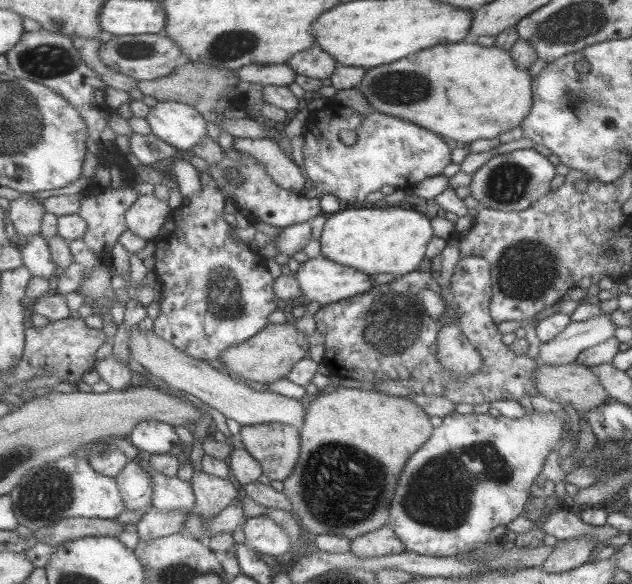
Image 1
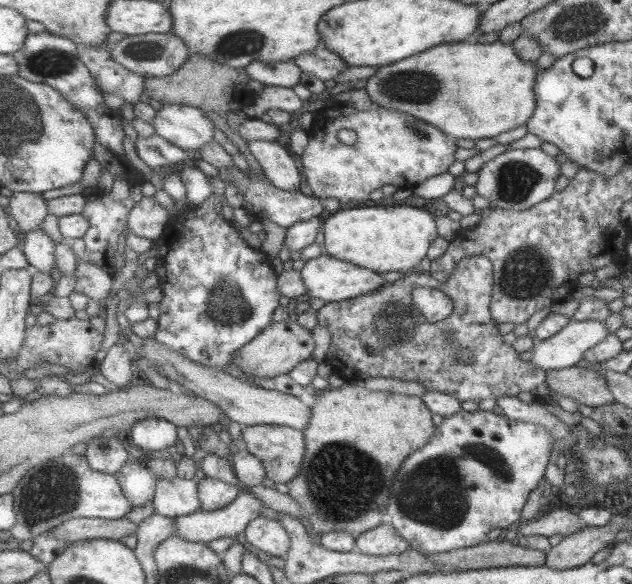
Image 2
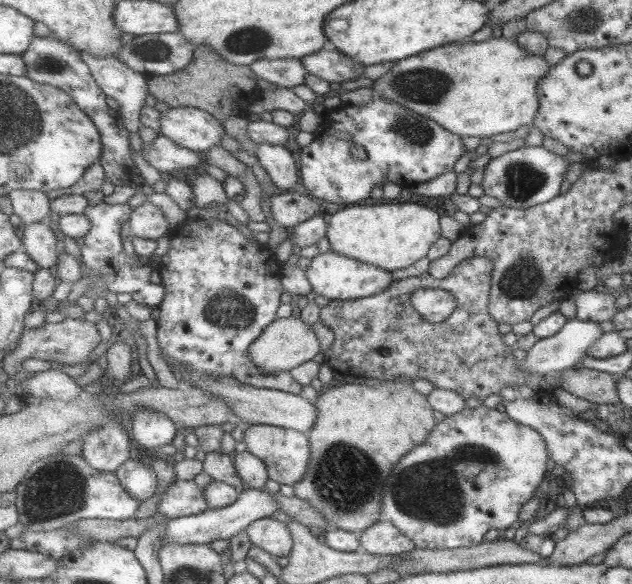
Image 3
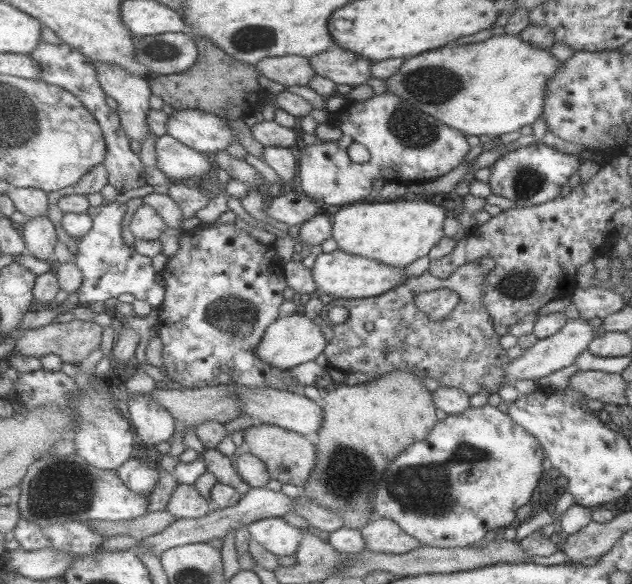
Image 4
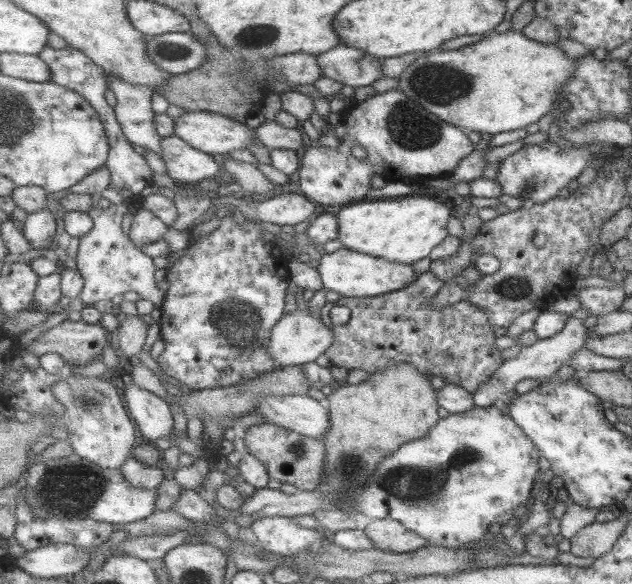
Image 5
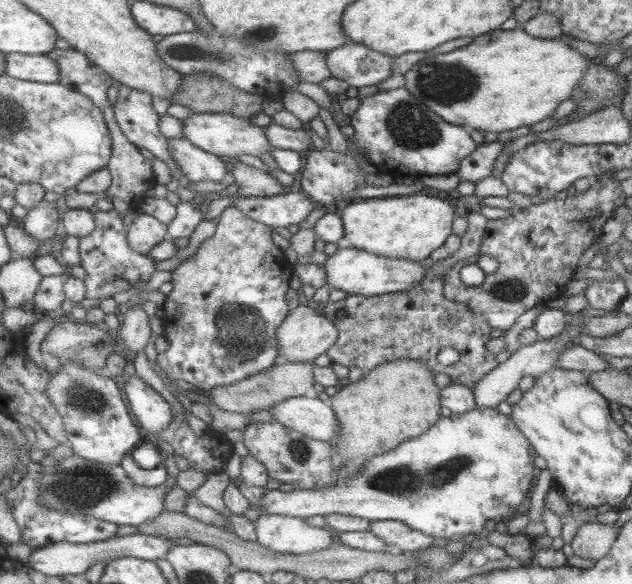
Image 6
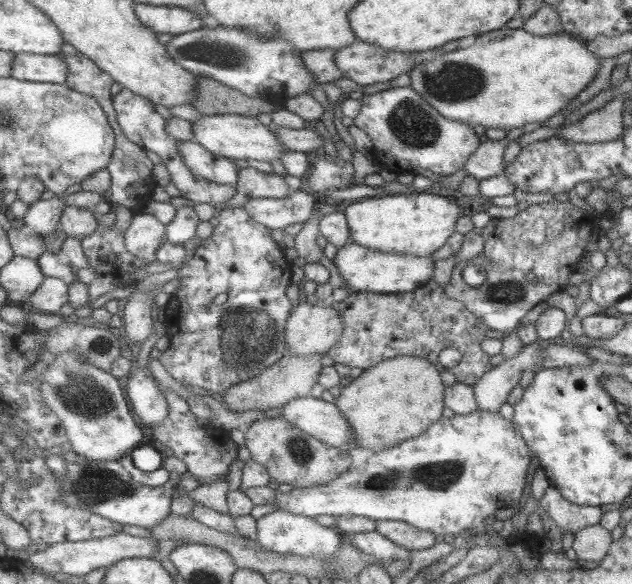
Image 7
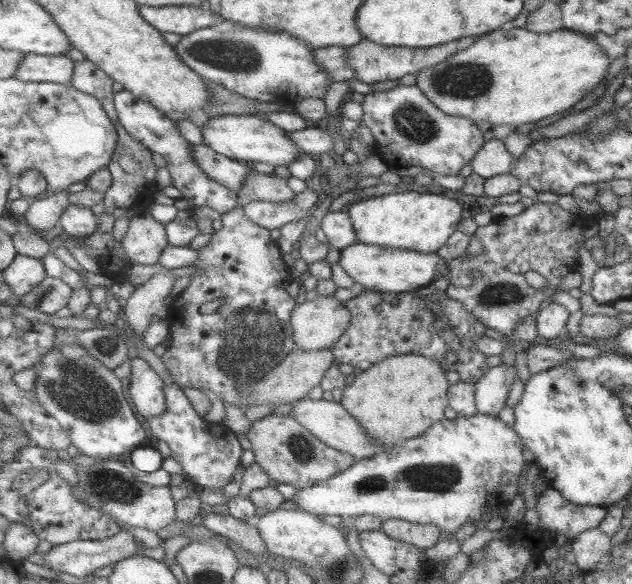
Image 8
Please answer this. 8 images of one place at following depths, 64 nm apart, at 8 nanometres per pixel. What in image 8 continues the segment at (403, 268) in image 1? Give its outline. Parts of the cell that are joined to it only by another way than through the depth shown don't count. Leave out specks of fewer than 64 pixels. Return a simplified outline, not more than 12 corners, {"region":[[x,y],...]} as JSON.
{"region":[[441,193],[369,196],[348,208],[359,241],[437,253],[463,206]]}

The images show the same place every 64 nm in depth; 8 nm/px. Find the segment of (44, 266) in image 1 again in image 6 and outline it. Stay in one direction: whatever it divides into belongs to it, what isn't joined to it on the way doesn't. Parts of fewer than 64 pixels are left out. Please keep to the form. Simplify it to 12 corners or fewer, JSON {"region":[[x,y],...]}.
{"region":[[44,201],[27,212],[24,229],[40,244],[59,234],[61,214]]}

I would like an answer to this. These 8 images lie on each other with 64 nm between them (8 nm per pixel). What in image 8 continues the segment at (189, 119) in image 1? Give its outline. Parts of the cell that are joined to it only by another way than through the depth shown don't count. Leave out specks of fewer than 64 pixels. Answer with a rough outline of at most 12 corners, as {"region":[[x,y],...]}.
{"region":[[257,115],[210,117],[205,145],[233,160],[288,167],[304,151]]}

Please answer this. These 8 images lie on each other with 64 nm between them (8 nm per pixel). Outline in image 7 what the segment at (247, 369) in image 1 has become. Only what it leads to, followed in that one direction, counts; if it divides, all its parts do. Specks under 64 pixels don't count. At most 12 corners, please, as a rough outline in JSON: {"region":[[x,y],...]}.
{"region":[[329,300],[298,304],[287,321],[289,355],[328,354],[345,332]]}

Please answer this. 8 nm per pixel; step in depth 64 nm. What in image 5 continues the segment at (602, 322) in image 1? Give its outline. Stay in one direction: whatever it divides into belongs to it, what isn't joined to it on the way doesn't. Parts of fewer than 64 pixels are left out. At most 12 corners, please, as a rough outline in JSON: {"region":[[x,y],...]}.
{"region":[[568,316],[560,332],[523,347],[474,394],[493,406],[523,379],[547,380],[583,348],[587,328]]}

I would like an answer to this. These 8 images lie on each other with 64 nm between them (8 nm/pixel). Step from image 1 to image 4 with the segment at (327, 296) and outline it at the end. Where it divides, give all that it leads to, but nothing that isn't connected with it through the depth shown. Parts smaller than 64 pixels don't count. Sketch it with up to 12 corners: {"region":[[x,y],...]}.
{"region":[[344,250],[321,253],[315,294],[379,296],[409,278],[403,268]]}

